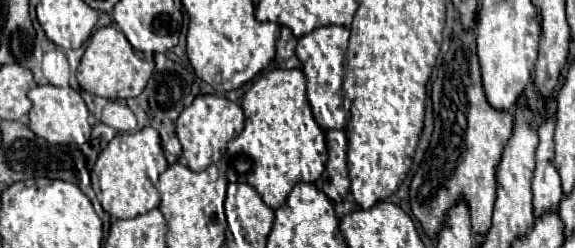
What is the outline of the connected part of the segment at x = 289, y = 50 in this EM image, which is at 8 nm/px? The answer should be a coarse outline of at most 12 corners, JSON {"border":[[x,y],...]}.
{"border":[[287,27],[277,39],[277,57],[281,69],[301,69],[295,57],[297,39]]}

